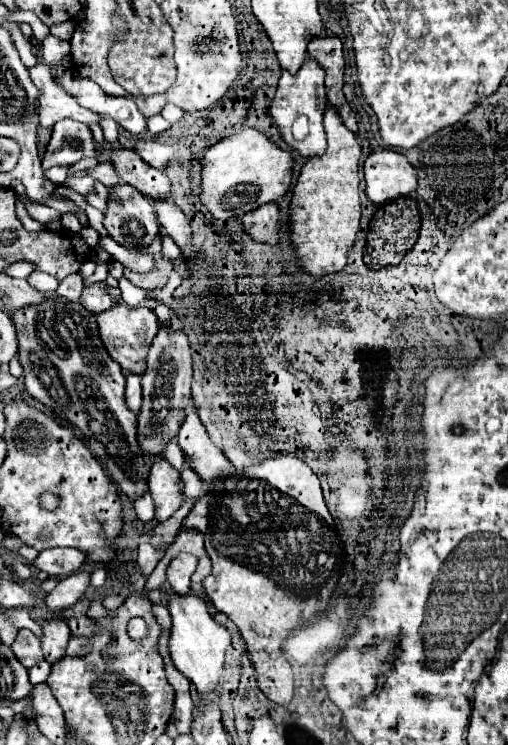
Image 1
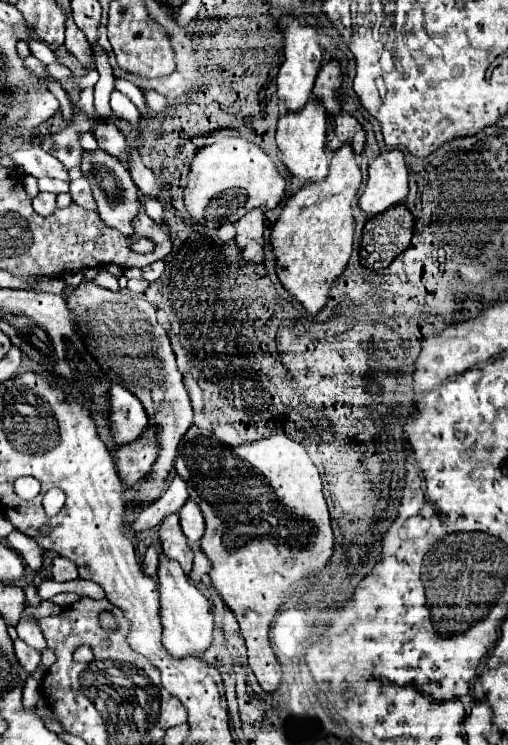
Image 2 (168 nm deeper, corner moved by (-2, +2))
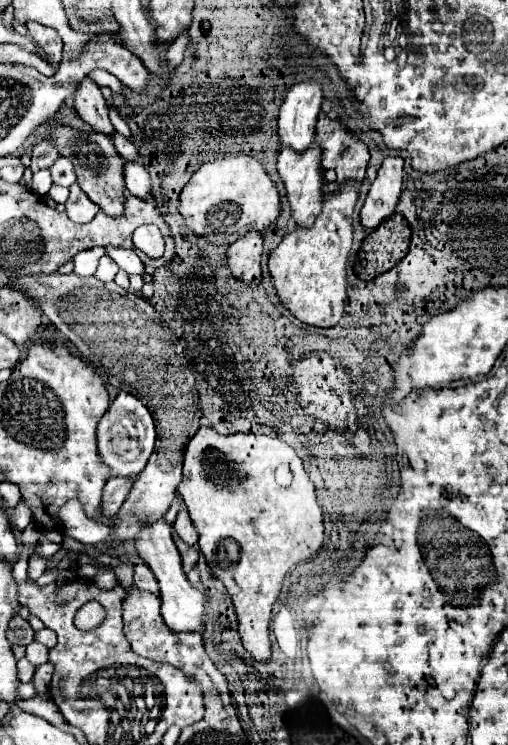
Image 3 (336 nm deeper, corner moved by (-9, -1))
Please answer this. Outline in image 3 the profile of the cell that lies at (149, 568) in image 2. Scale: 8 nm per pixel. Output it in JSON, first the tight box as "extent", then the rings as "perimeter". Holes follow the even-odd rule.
{"extent":[134,563,158,593],"perimeter":[[[140,563],[140,565],[134,567],[134,583],[136,583],[136,587],[140,587],[140,589],[158,593],[158,581],[154,579],[154,575],[152,575],[152,571],[146,567],[146,563]]]}

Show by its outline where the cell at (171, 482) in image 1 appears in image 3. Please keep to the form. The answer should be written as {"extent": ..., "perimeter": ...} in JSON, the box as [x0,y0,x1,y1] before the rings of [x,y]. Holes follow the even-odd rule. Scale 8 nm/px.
{"extent":[174,531,200,573],"perimeter":[[[174,531],[174,541],[176,541],[176,547],[178,547],[180,555],[182,555],[182,567],[184,567],[184,573],[188,573],[188,571],[196,565],[200,551],[196,551],[194,547],[188,547],[184,541],[180,541],[180,537],[176,535],[176,531]]]}

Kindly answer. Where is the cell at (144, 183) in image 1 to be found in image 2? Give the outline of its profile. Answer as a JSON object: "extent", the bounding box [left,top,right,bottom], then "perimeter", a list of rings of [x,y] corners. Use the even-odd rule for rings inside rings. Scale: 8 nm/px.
{"extent":[93,120,127,162],"perimeter":[[[97,120],[97,124],[93,126],[93,136],[97,138],[97,144],[101,150],[109,152],[111,156],[115,156],[123,162],[127,160],[127,140],[115,128],[115,124],[105,122],[105,120]]]}

